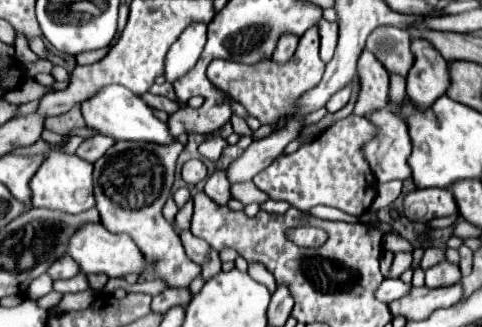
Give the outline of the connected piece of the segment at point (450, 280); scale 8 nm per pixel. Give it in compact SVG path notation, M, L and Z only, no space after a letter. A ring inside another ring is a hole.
M441 262L429 270L425 270L425 286L427 288L445 288L445 286L453 286L461 282L461 272L459 266L451 264L451 262Z

